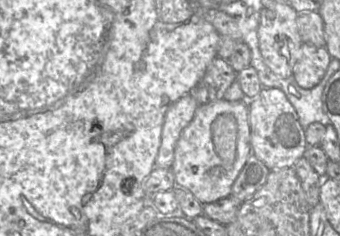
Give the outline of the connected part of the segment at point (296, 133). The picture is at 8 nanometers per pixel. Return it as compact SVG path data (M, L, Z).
M262 88L254 99L248 101L248 107L252 154L270 171L292 168L303 157L307 142L297 112L285 93L278 88Z

